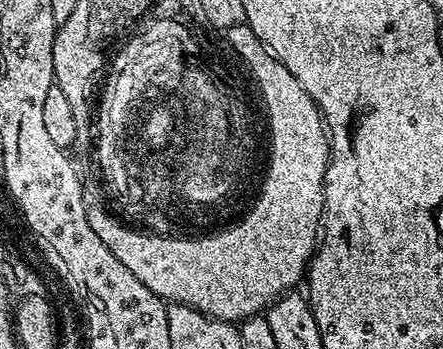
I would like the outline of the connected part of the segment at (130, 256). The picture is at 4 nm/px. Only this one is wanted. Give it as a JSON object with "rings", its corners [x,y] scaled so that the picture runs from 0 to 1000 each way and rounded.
{"rings":[[[546,66],[512,86],[512,129],[526,143],[544,143],[562,169],[564,186],[589,223],[591,252],[607,284],[609,321],[616,324],[621,418],[616,493],[609,496],[607,527],[600,530],[598,562],[587,587],[542,656],[501,676],[492,662],[470,673],[348,673],[336,662],[321,662],[298,642],[284,639],[271,619],[257,616],[244,596],[203,585],[196,596],[196,633],[205,639],[214,673],[233,685],[242,719],[348,840],[375,868],[420,874],[440,891],[463,897],[497,920],[542,926],[562,908],[596,900],[607,877],[641,840],[655,837],[670,802],[691,791],[698,751],[720,699],[720,670],[729,656],[729,616],[725,613],[725,484],[743,476],[743,384],[716,301],[693,272],[684,238],[639,192],[598,126],[567,89],[560,72]]]}

